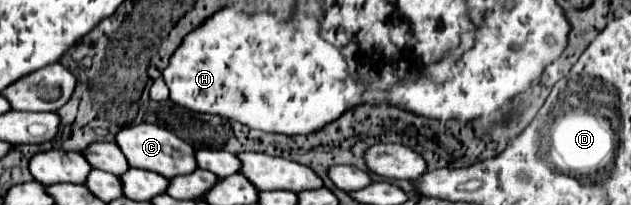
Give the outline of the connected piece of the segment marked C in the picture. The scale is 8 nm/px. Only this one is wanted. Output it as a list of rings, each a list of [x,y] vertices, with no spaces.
[[[140,123],[140,125],[134,125],[134,127],[122,129],[116,135],[116,143],[124,151],[130,167],[148,169],[148,171],[164,175],[166,179],[172,179],[172,177],[178,177],[178,175],[188,175],[188,173],[196,171],[196,167],[198,167],[196,153],[194,153],[192,145],[188,145],[186,141],[176,137],[172,131],[168,131],[164,127],[158,127],[158,125],[152,125],[152,123]]]

